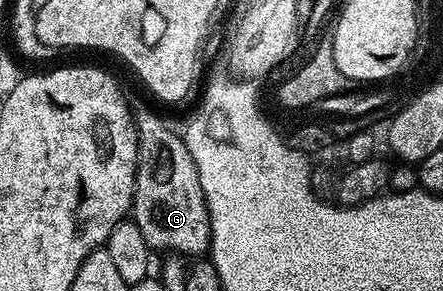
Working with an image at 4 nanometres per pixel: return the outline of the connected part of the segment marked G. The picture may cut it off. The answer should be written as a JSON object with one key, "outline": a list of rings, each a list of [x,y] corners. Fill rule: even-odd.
{"outline":[[[137,111],[137,188],[133,190],[132,222],[154,252],[169,251],[173,257],[201,257],[210,250],[209,210],[203,189],[197,186],[195,161],[184,138],[177,135],[153,111]]]}

